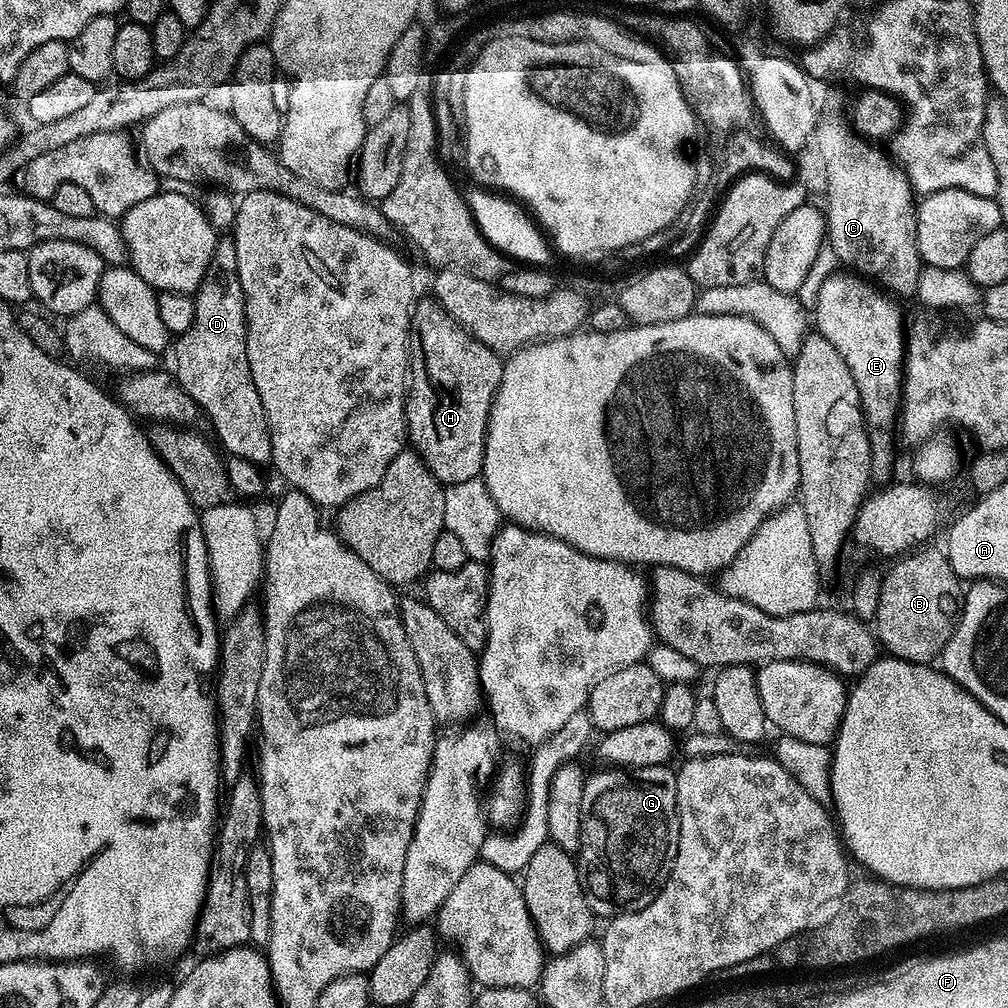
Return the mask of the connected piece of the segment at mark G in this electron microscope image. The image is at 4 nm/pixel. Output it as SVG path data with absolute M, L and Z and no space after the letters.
M659 764L658 766L646 766L631 770L604 770L608 772L596 772L587 777L582 790L582 838L580 839L580 851L575 857L576 867L580 869L580 881L584 887L584 896L588 899L589 906L597 917L611 918L621 916L627 912L642 910L642 906L650 906L656 895L662 890L666 878L670 878L670 870L674 858L678 854L678 814L676 813L676 772L671 767Z

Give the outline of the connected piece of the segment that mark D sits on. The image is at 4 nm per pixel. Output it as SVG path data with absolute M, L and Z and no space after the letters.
M231 238L217 239L210 266L194 293L194 299L194 322L190 330L174 340L176 383L194 398L203 419L212 423L228 456L267 465L272 458L270 430L266 410L262 410L262 398L258 398L258 386L254 386L250 374L250 358L246 358L246 302L238 278L238 254Z

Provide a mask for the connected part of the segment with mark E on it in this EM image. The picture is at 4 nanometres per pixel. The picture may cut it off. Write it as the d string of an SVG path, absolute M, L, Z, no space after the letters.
M835 272L822 284L812 314L817 333L828 340L846 362L859 392L865 421L871 427L886 426L891 421L893 423L899 413L900 393L903 392L906 324L903 324L902 312L895 302L898 303L867 279L850 272Z

